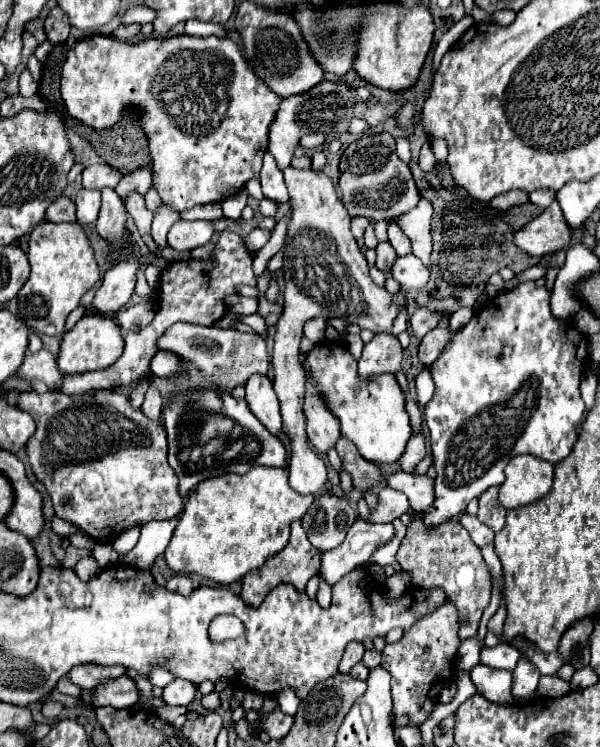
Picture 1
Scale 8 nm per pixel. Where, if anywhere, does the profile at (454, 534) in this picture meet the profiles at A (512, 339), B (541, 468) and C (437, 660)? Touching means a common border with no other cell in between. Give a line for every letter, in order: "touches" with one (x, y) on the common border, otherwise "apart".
A: touches (436, 525)
B: apart
C: touches (458, 617)

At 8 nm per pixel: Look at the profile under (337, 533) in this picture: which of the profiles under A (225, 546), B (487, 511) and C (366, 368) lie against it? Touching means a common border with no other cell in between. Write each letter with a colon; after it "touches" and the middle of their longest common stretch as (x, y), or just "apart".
A: touches (308, 507)
B: apart
C: apart

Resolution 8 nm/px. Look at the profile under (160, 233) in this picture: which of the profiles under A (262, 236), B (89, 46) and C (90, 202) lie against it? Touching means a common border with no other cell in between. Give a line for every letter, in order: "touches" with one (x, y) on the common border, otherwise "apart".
A: apart
B: touches (171, 207)
C: apart

